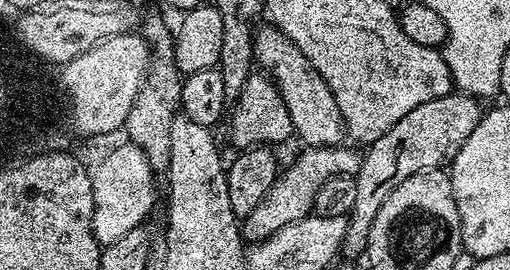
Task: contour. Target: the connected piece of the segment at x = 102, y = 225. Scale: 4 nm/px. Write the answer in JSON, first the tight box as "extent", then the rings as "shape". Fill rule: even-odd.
{"extent":[92,143,157,242],"shape":[[[123,143],[118,145],[92,172],[94,190],[92,229],[94,238],[101,242],[117,240],[122,238],[122,234],[130,234],[130,230],[141,227],[156,202],[157,177],[146,154],[142,154],[137,144]]]}

